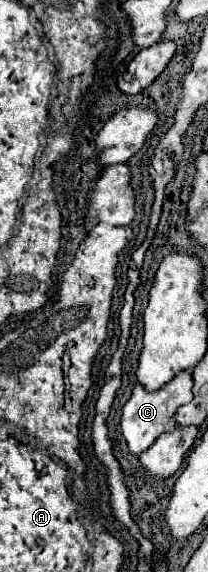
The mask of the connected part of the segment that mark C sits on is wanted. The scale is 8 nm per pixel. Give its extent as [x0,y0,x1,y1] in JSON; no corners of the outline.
[120,370,192,456]

